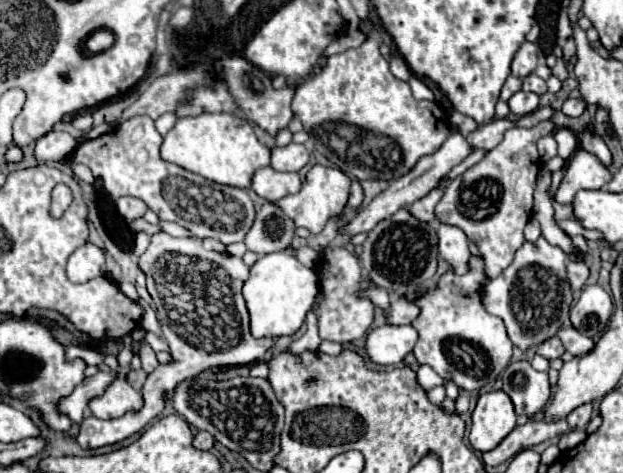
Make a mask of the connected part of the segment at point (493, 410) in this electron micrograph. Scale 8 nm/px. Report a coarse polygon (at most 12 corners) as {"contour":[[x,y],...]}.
{"contour":[[503,390],[481,394],[473,410],[471,446],[493,450],[515,428]]}

